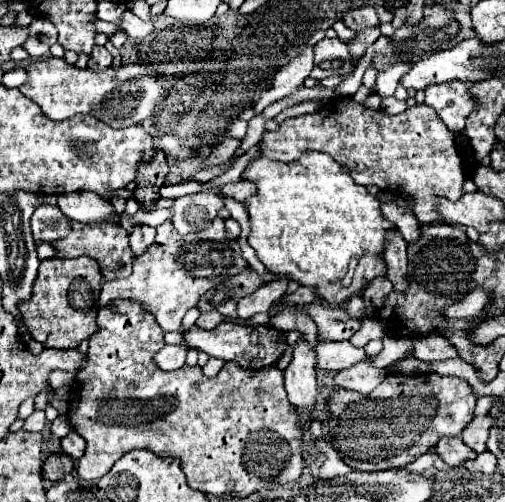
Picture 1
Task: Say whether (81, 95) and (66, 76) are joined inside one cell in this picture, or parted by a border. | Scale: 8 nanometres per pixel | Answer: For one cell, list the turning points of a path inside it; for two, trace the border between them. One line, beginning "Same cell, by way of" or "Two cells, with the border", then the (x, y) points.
Same cell, by way of (72, 87)

